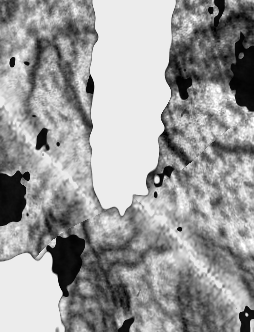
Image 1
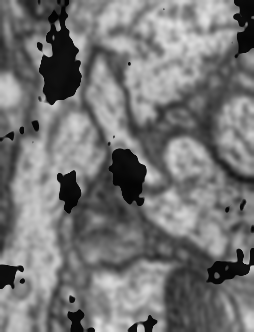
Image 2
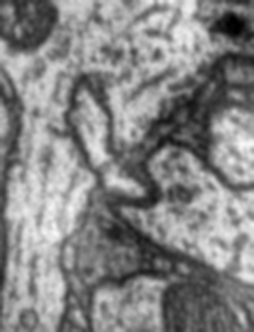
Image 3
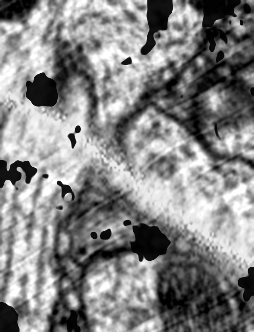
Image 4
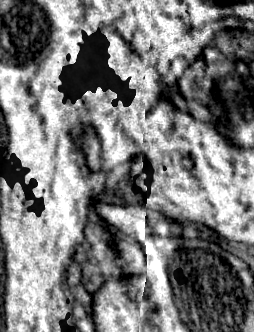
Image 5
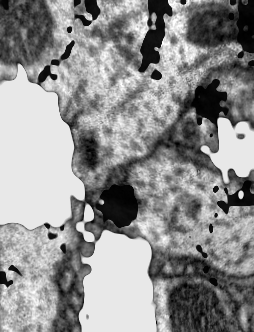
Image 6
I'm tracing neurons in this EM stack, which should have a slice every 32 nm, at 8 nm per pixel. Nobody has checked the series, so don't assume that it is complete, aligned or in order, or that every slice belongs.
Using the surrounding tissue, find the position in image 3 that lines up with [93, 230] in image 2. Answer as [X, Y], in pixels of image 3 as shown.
[94, 256]

